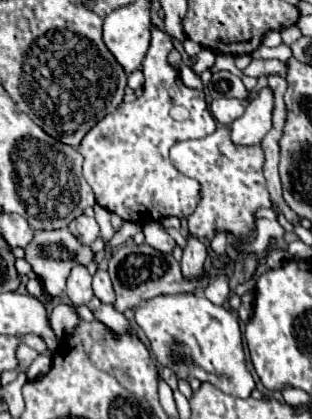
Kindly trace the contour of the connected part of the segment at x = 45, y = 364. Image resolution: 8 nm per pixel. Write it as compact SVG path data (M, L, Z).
M39 355L39 357L37 357L37 361L33 361L33 363L31 363L31 367L27 369L27 377L33 381L33 379L37 379L37 377L43 377L49 369L51 369L51 361L49 361L47 357Z

